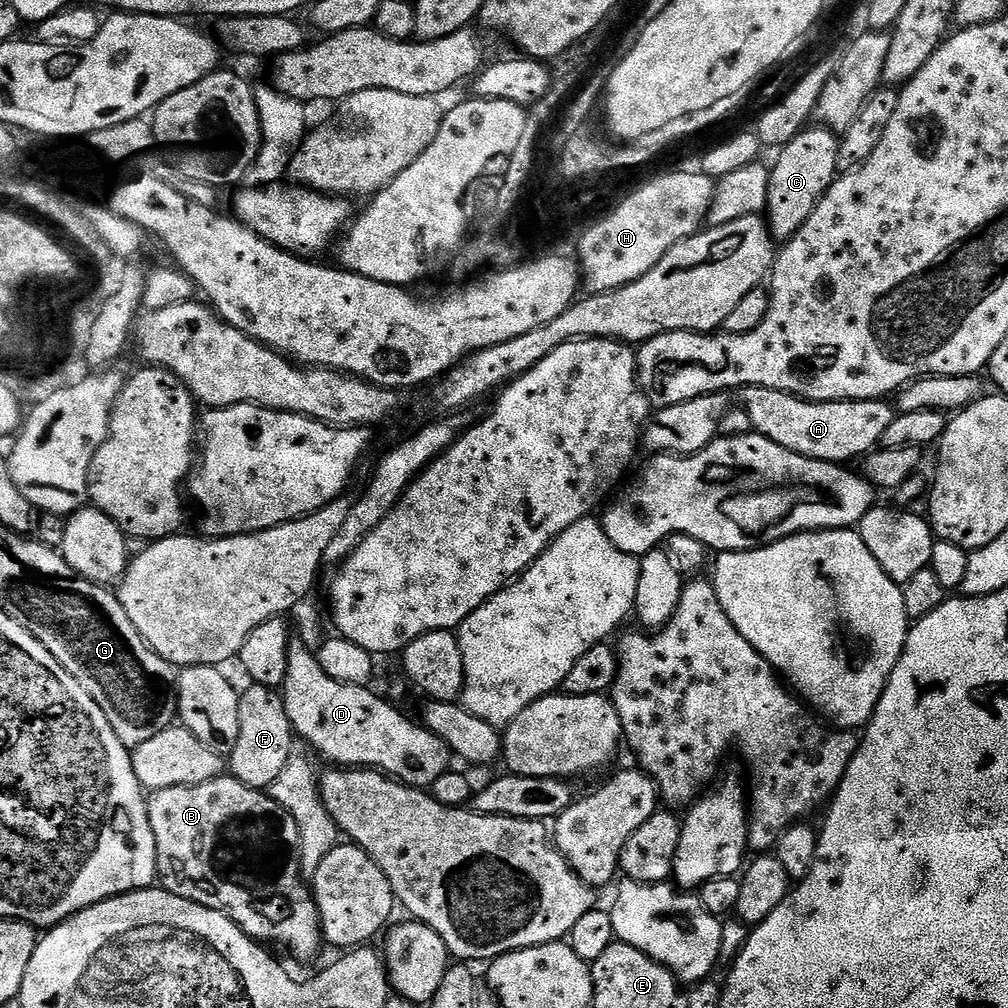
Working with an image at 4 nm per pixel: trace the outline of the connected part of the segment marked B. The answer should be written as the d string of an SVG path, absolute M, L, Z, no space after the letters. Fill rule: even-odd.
M225 774L198 786L158 790L147 797L147 802L156 843L156 875L167 892L226 913L257 942L288 944L288 952L296 960L312 960L319 954L322 949L320 915L311 887L306 886L305 877L304 880L300 877L302 849L298 822L274 802L272 795L258 788L247 788L231 774Z

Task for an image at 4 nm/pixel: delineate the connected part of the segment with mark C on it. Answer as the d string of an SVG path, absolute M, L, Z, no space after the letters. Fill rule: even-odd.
M809 126L798 133L789 144L779 149L776 165L771 165L770 190L768 191L768 207L766 223L773 241L787 242L814 214L814 206L826 194L826 190L838 175L837 133L823 126Z

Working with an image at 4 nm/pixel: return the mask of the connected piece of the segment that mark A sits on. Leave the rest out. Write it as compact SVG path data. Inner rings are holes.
M773 388L743 389L742 408L748 412L750 422L759 435L778 442L791 452L815 460L829 460L843 465L846 460L859 461L880 444L882 434L896 421L897 411L887 399L835 400L817 404L814 400L801 400L789 392Z

